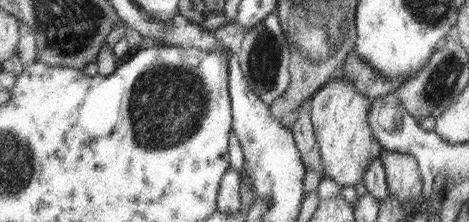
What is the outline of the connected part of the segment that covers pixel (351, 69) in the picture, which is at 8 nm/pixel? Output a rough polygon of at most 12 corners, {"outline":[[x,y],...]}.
{"outline":[[359,56],[347,57],[341,75],[373,99],[399,90],[405,80],[383,78]]}

